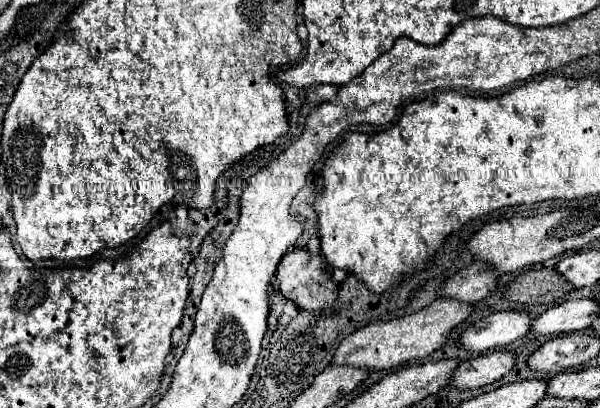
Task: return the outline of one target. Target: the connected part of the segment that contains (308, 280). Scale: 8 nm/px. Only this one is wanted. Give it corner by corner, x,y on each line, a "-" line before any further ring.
291,248
277,266
279,292
285,300
291,300
299,310
323,310
337,300
339,286
323,270
323,260
319,254
309,254
307,250

